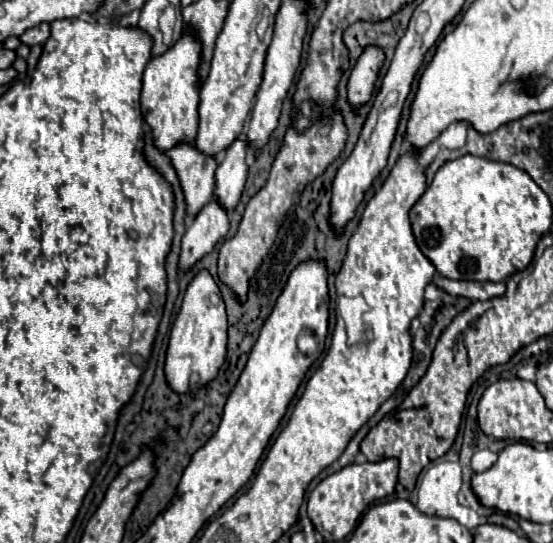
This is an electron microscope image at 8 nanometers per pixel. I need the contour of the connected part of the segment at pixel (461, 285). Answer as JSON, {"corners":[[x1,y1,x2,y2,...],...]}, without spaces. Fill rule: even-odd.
{"corners":[[445,276,433,278,433,284,447,294,465,296,469,300,489,300,493,296,501,296,505,292,505,282,471,282,471,280,449,280]]}

